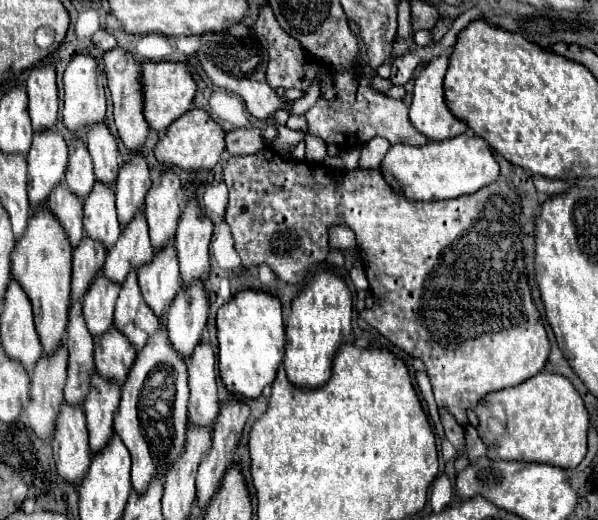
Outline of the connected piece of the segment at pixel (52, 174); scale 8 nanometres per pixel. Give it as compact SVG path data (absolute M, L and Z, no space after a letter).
M58 130L34 132L28 152L28 196L32 208L44 204L56 184L64 180L68 146Z

